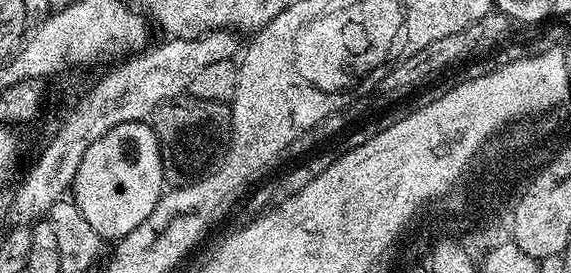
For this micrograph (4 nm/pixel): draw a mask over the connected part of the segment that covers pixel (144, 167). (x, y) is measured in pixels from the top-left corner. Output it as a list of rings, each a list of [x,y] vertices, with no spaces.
[[[136,121],[112,127],[84,151],[73,183],[72,200],[102,239],[121,239],[136,231],[136,227],[152,215],[163,192],[162,152],[158,136],[146,121]]]

